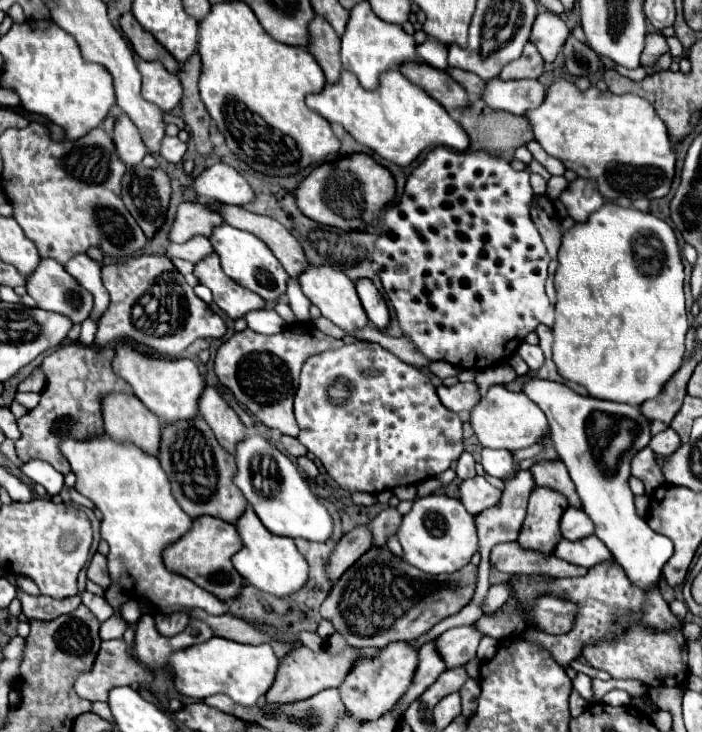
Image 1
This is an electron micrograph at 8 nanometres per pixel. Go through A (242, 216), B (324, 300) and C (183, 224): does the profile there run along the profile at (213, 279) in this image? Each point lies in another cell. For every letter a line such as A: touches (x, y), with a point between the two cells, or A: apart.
A: apart
B: apart
C: apart

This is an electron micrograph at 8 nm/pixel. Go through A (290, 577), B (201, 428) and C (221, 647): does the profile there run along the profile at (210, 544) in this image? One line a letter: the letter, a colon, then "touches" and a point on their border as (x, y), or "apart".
A: touches (236, 552)
B: touches (215, 517)
C: apart

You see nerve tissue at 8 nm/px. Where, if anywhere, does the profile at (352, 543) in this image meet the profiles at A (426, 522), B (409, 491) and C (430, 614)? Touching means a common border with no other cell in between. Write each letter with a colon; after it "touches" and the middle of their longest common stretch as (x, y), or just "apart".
A: apart
B: apart
C: touches (353, 563)

